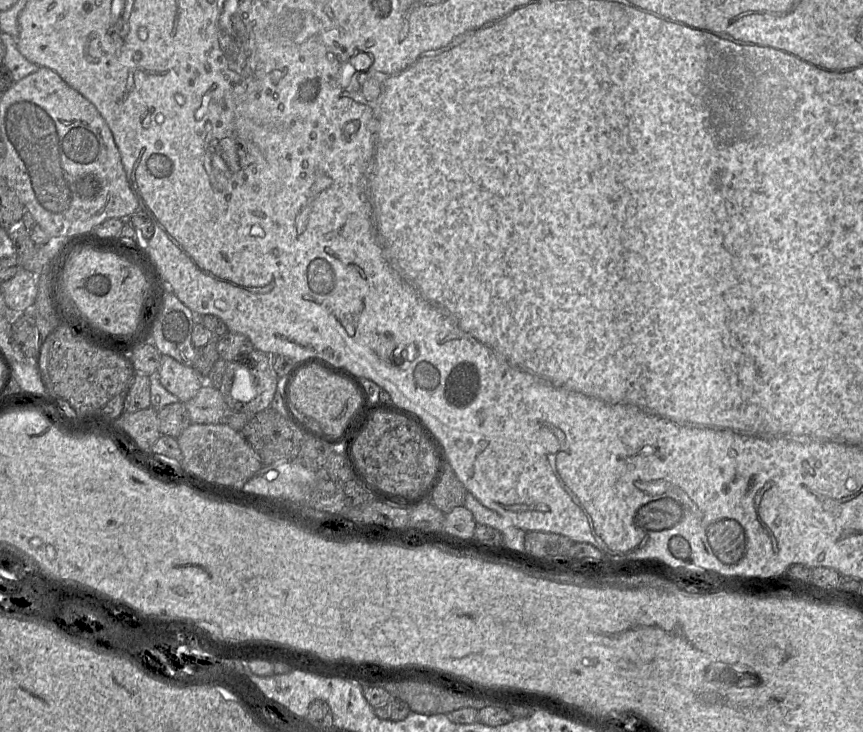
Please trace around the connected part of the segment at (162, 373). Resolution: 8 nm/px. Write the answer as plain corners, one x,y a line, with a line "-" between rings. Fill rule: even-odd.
162,355
160,367
158,369
158,377
161,384
170,393
177,396
180,402
187,402
193,398
205,382
205,379
193,366
185,366
168,355

